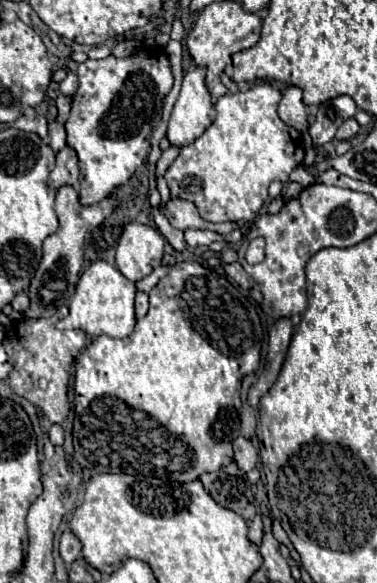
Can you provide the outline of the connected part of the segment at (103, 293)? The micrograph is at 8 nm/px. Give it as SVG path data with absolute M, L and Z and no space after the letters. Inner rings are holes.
M96 260L82 272L76 286L76 294L68 306L68 316L62 322L66 328L84 330L90 336L106 334L110 338L126 338L136 324L134 296L136 296L134 284L126 280L116 266L110 266L104 260Z

